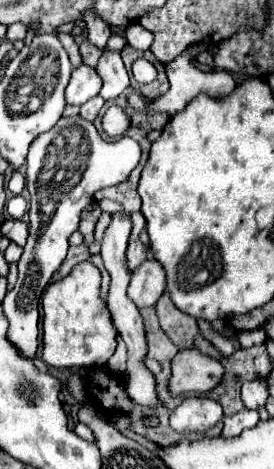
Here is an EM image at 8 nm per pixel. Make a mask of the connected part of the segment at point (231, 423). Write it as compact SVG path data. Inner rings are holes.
M244 409L232 417L224 417L224 429L222 429L222 437L236 437L240 431L254 427L258 423L258 413Z

